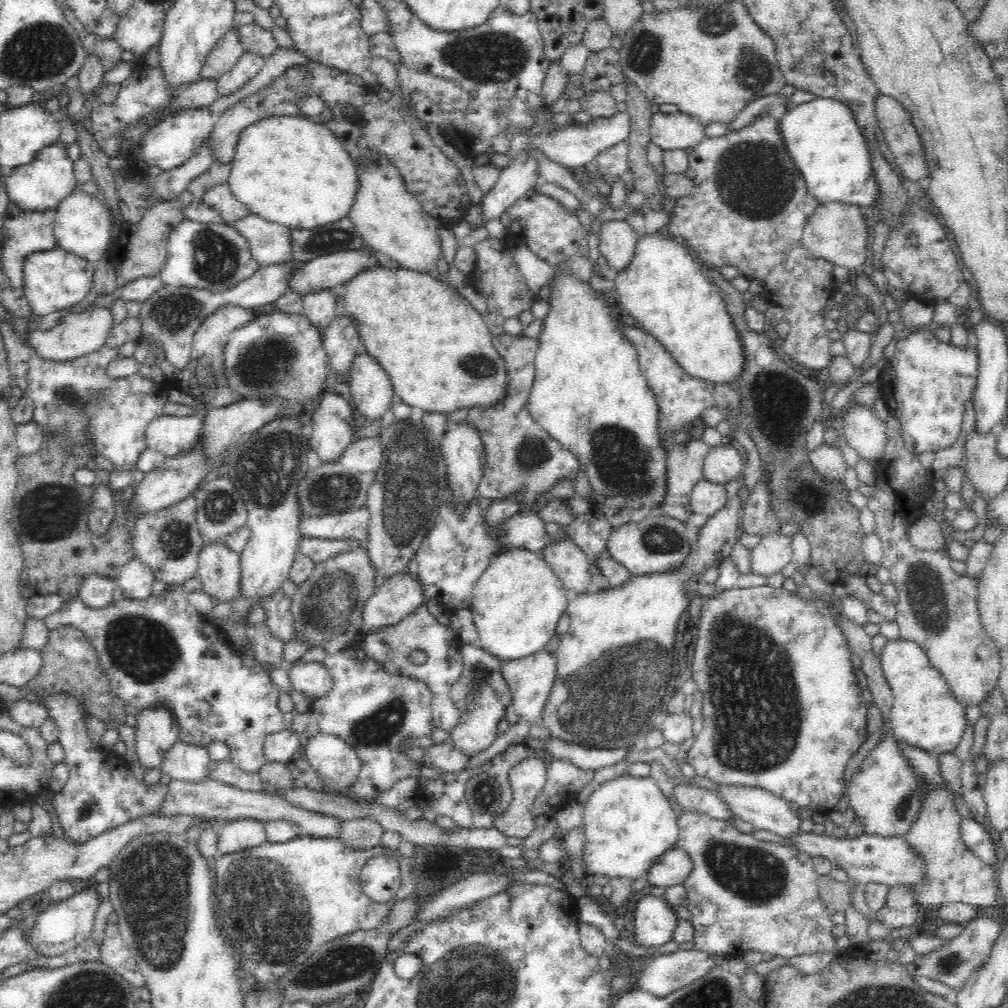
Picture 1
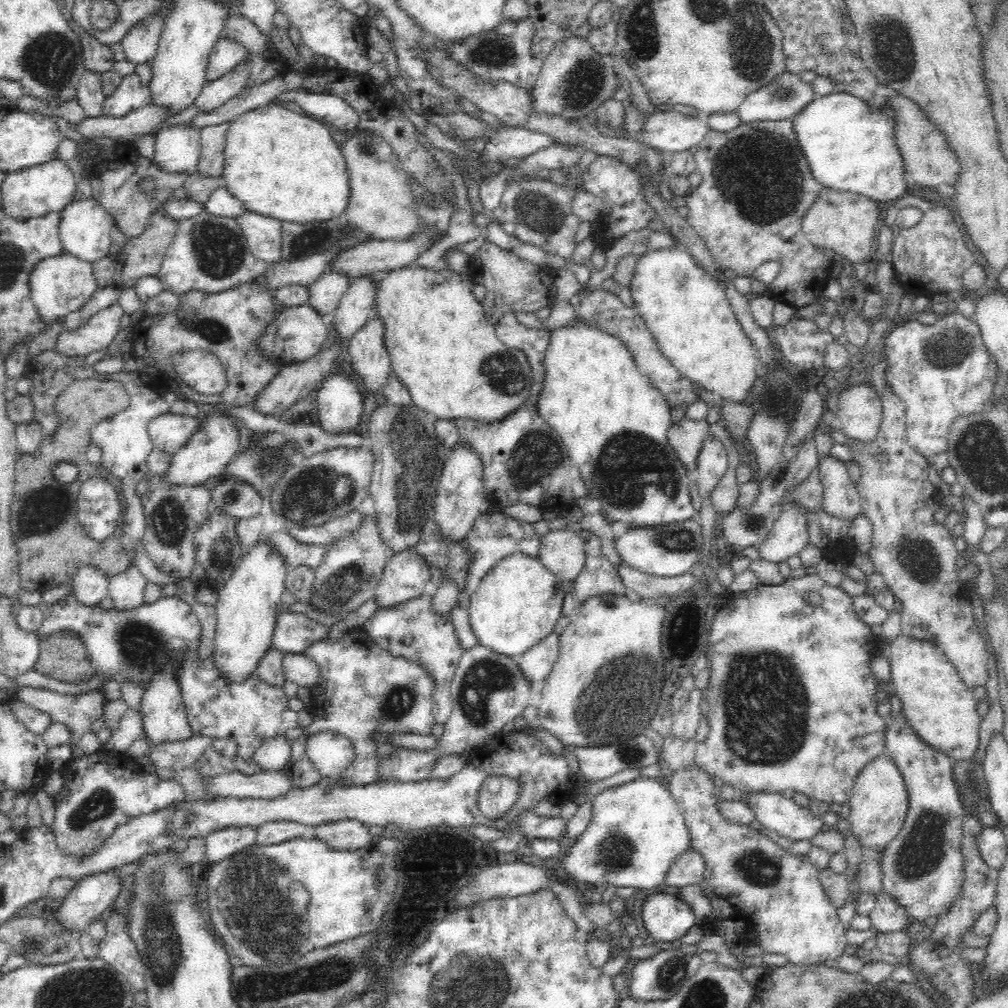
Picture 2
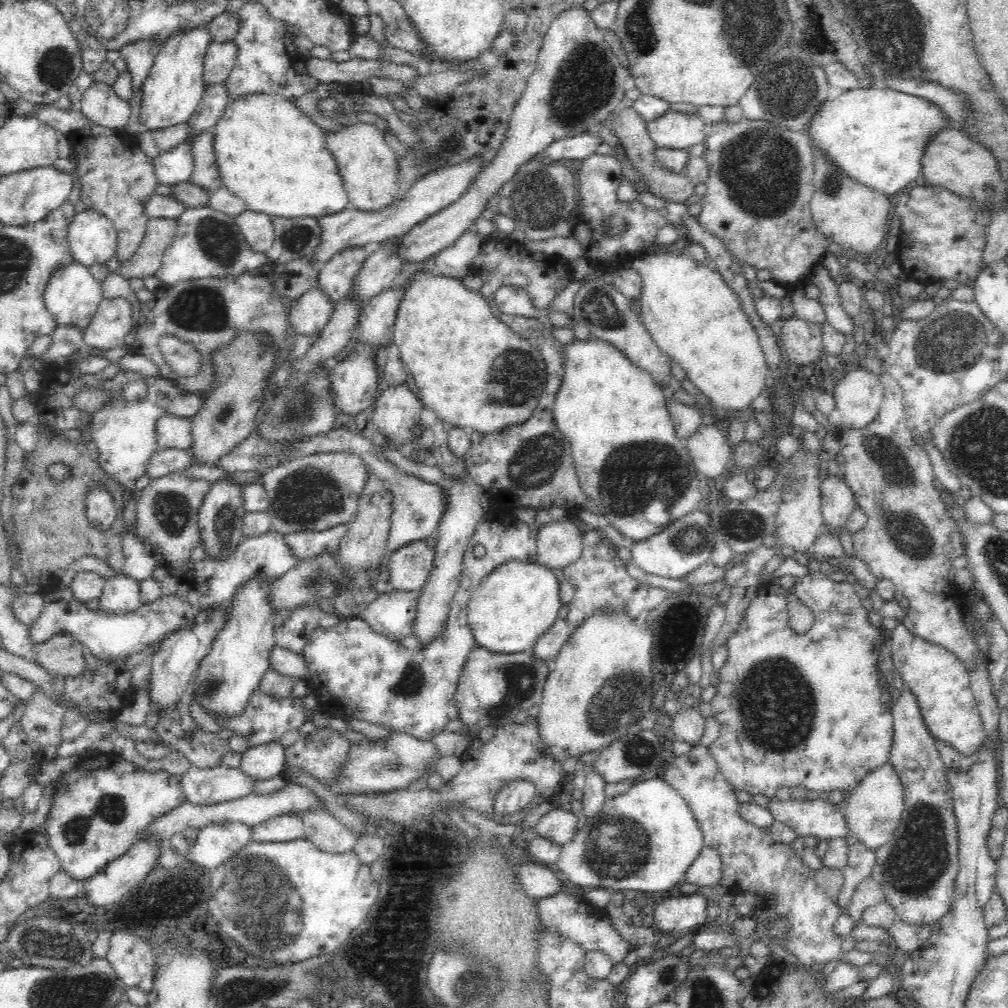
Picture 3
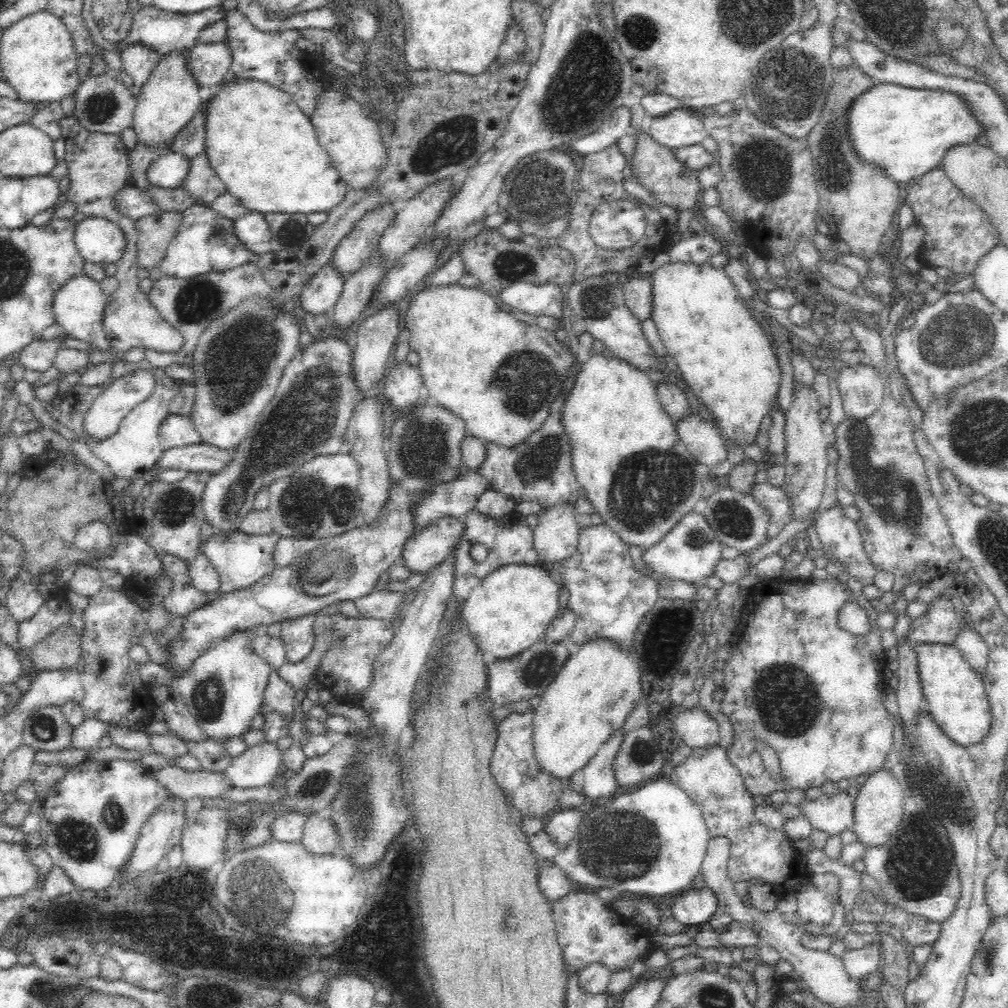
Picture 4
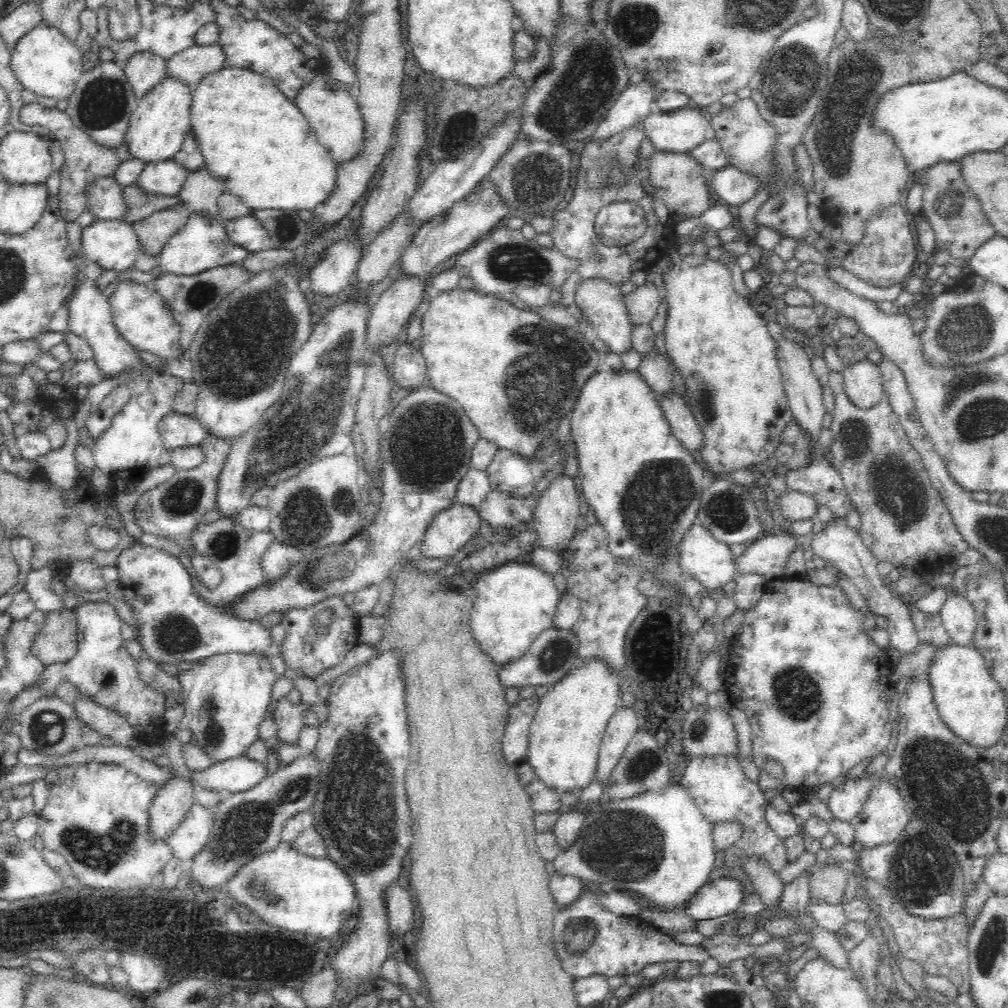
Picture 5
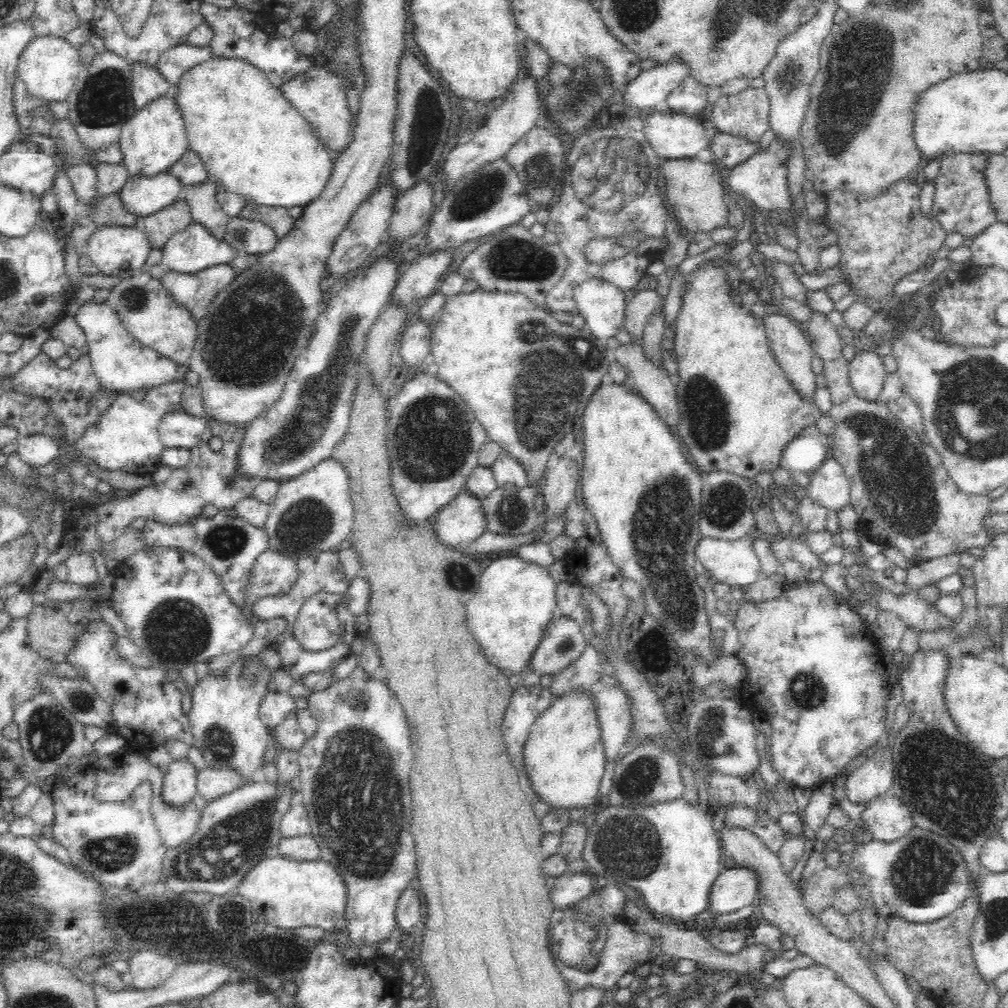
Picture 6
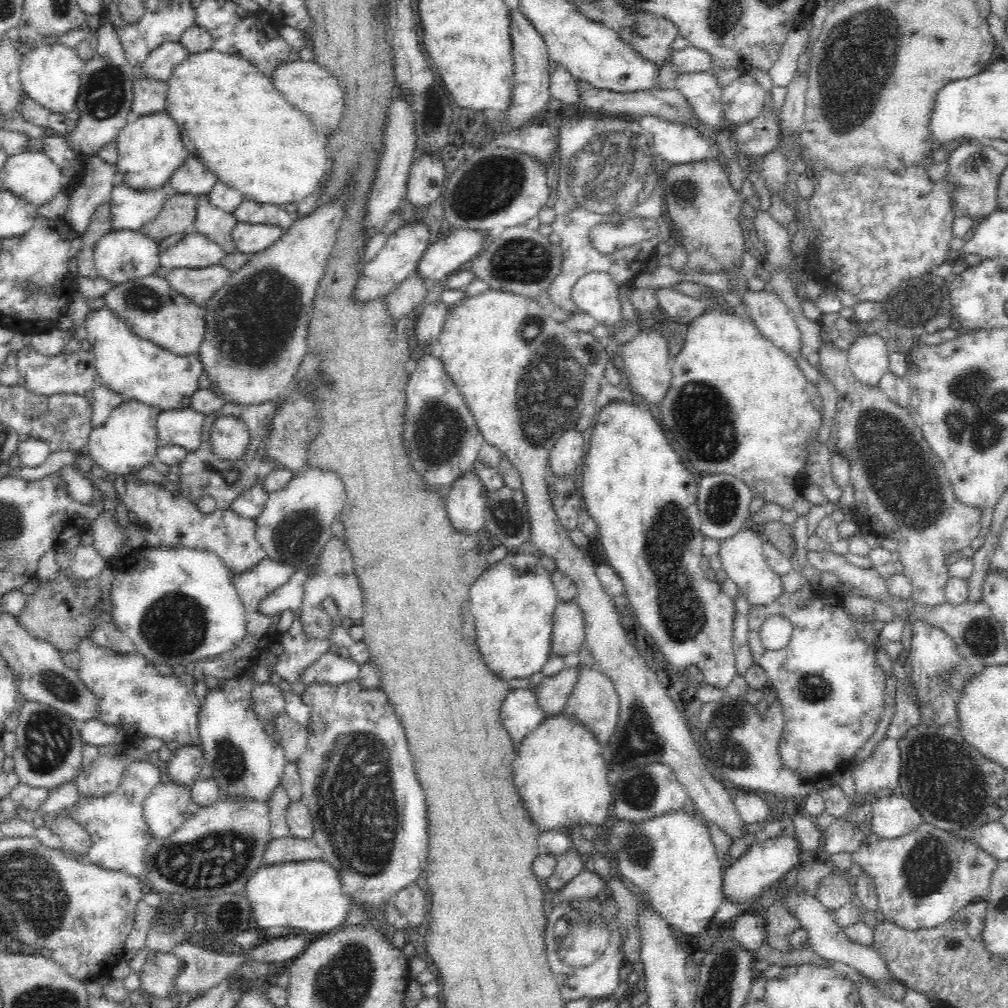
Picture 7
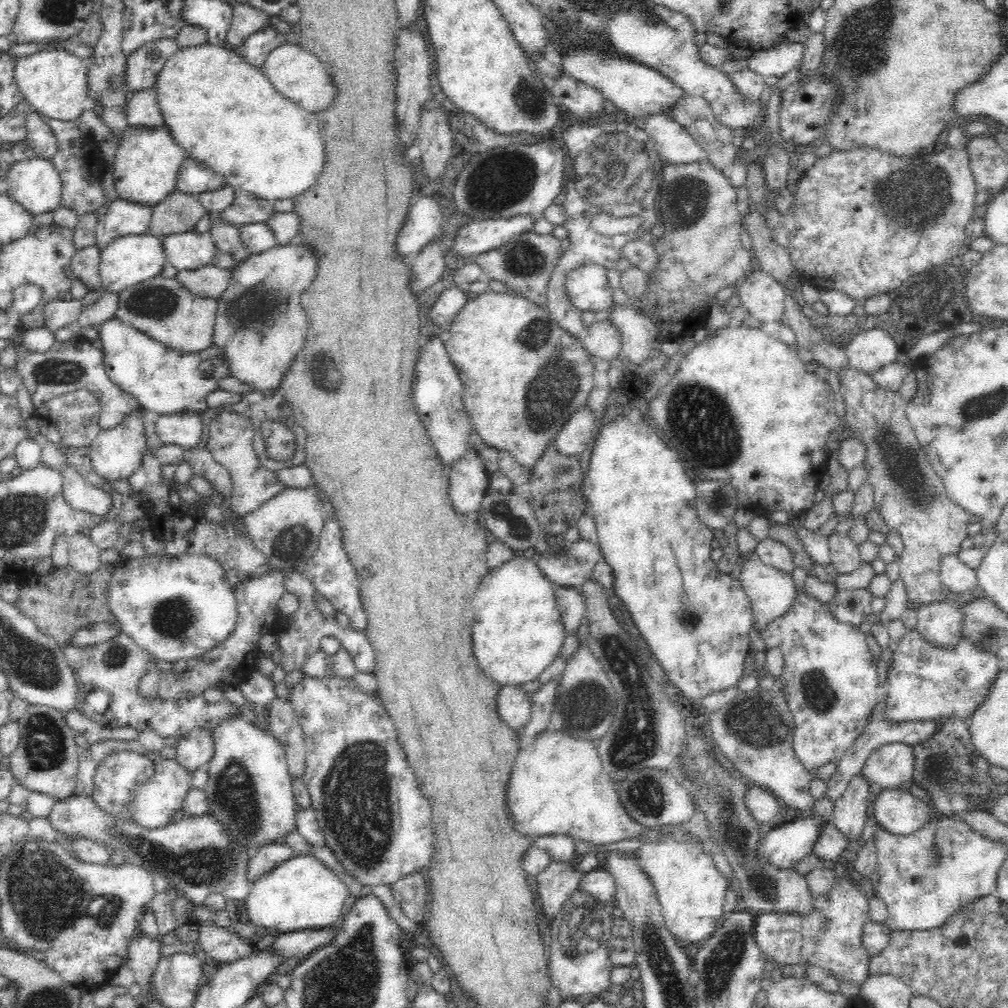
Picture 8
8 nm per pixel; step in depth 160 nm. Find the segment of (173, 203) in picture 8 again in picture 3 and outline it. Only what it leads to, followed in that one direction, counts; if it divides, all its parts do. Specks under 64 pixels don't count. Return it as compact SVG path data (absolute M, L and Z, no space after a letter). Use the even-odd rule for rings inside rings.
M150 218L138 251L128 262L120 263L116 272L128 280L155 275L161 268L166 250L176 237L178 226L177 218Z

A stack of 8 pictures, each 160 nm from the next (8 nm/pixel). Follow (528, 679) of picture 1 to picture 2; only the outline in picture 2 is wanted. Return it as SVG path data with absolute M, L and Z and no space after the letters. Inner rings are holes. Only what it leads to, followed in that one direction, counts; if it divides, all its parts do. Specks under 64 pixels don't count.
M554 629L518 657L522 671L533 683L544 680L559 655L560 634Z

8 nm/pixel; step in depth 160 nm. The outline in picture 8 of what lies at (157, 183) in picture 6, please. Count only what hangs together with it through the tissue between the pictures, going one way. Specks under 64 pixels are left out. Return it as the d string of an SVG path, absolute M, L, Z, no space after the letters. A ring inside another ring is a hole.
M119 197L108 206L96 224L96 249L102 253L115 239L148 231L153 210Z

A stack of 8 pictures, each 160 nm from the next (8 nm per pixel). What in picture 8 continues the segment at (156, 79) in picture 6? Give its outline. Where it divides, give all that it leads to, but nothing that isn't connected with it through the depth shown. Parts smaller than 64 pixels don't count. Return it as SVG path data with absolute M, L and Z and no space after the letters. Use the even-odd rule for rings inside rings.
M154 86L126 101L125 117L129 128L164 128L165 122L158 108Z

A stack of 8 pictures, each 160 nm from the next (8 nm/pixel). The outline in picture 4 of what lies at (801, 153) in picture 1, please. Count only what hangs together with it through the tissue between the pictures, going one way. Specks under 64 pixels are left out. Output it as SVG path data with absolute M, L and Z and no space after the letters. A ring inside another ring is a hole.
M879 83L860 96L850 109L854 147L864 159L886 169L899 183L940 167L946 152L962 144L975 143L986 135L966 96L950 89Z

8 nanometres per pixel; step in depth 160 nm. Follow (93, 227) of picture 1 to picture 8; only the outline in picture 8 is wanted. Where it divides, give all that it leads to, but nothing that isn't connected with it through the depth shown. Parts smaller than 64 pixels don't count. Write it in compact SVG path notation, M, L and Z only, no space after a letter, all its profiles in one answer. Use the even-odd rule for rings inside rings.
M138 234L115 239L102 253L99 276L107 292L122 293L146 280L161 276L166 264L162 238L148 234Z

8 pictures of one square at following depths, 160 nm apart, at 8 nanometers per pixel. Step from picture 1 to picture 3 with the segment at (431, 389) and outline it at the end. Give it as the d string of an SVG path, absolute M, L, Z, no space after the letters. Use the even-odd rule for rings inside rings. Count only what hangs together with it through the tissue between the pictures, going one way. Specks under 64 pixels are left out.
M434 271L430 272L418 272L410 279L409 288L406 295L400 300L398 306L398 314L396 314L396 320L394 322L394 330L392 331L392 344L399 349L400 357L412 374L415 384L419 390L421 401L425 408L429 408L436 412L437 416L443 421L450 422L453 427L462 428L465 430L474 430L480 434L486 433L491 435L494 432L505 431L510 427L521 427L526 424L534 414L536 406L540 400L540 396L544 394L544 388L546 388L546 362L544 361L542 352L539 350L540 340L531 340L528 338L522 338L520 334L512 332L508 327L508 319L504 317L497 317L492 312L488 301L485 296L480 292L472 292L464 286L462 279L454 279L449 277L442 277L436 274Z

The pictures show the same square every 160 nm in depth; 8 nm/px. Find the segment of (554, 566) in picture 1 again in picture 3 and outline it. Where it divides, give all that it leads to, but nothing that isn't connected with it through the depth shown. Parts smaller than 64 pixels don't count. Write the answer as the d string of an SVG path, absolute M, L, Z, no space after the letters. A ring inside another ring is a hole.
M572 518L541 525L537 528L537 563L559 573L581 557L584 541Z

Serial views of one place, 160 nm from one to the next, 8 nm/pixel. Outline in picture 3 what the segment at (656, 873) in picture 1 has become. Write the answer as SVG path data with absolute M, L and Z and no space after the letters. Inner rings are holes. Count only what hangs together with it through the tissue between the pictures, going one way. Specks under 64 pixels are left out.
M705 846L690 865L684 882L700 886L718 886L722 878L722 855L716 847Z

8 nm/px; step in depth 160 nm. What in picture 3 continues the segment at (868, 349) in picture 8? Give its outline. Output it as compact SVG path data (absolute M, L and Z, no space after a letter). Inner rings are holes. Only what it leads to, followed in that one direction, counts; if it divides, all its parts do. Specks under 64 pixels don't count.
M859 367L844 373L834 384L841 427L862 428L876 418L885 392L879 375Z

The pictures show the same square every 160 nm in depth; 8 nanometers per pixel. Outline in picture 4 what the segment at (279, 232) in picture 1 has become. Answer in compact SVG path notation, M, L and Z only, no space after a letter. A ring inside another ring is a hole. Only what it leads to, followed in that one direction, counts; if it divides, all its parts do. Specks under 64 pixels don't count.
M249 211L233 221L234 235L247 250L257 256L271 250L271 230L261 213Z

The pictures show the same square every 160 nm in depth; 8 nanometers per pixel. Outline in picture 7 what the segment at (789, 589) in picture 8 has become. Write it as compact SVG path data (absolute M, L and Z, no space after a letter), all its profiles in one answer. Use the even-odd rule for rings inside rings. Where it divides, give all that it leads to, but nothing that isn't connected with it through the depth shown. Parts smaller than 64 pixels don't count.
M742 529L730 538L724 539L717 552L728 578L737 585L738 592L754 607L769 607L785 593L780 575L770 569L763 555L763 541L758 530Z

